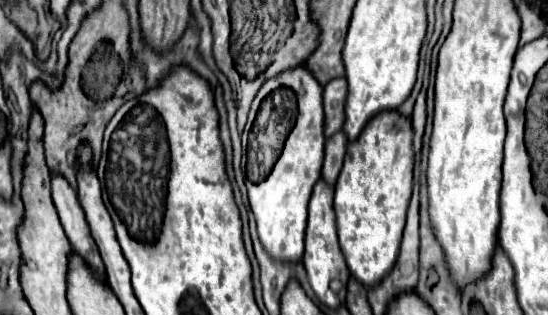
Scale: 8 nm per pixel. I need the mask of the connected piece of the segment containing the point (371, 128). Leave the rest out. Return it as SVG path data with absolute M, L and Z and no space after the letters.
M384 111L364 125L364 133L348 143L344 167L334 185L334 209L338 221L340 247L346 257L352 277L362 285L372 287L380 283L394 267L402 229L406 223L406 209L412 197L414 179L414 129L412 119L398 111Z

